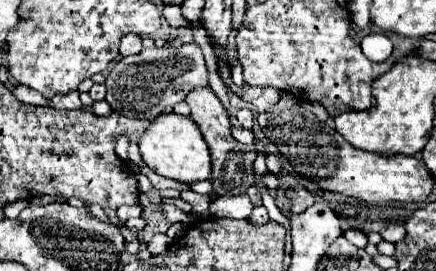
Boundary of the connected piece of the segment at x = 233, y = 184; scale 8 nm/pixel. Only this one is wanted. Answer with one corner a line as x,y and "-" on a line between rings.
198,88
194,92
190,92
186,96
186,102
190,104
190,118
198,124
204,140
208,142
210,148
210,156
212,156
212,192
210,198
218,198
224,194
244,194
250,186
256,184
254,180
254,160
256,160
256,152
252,146
240,144
230,136
230,118
228,112
222,108
220,100
216,98
216,94
210,88

